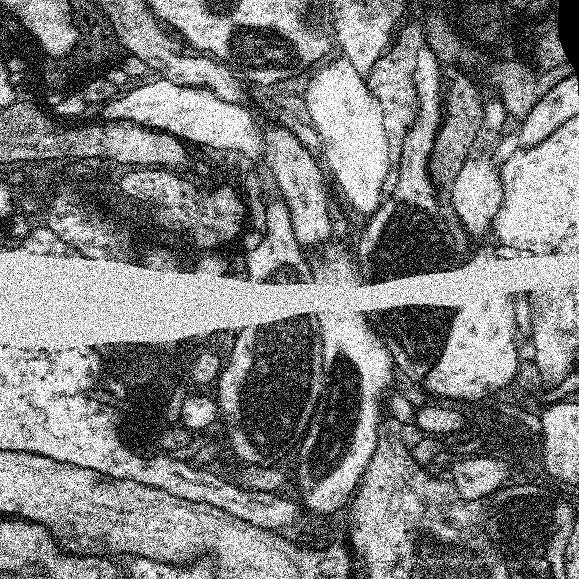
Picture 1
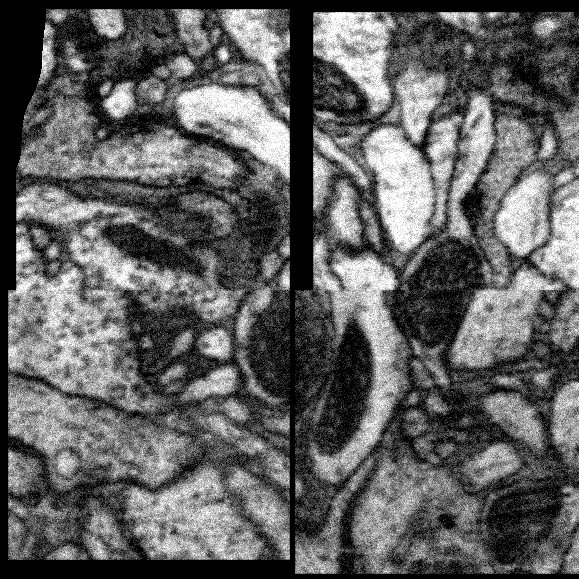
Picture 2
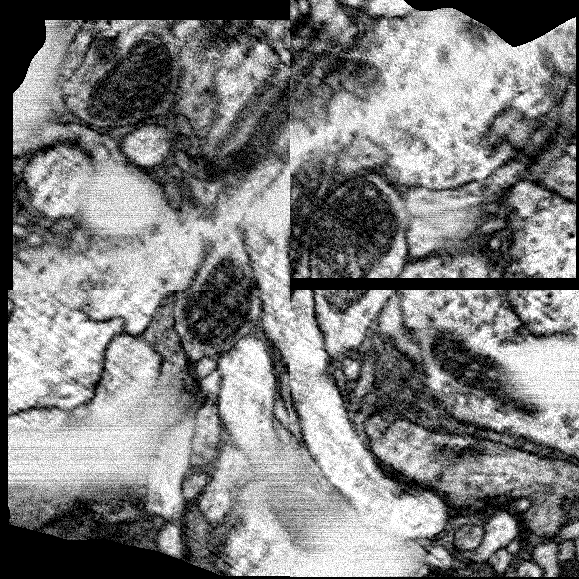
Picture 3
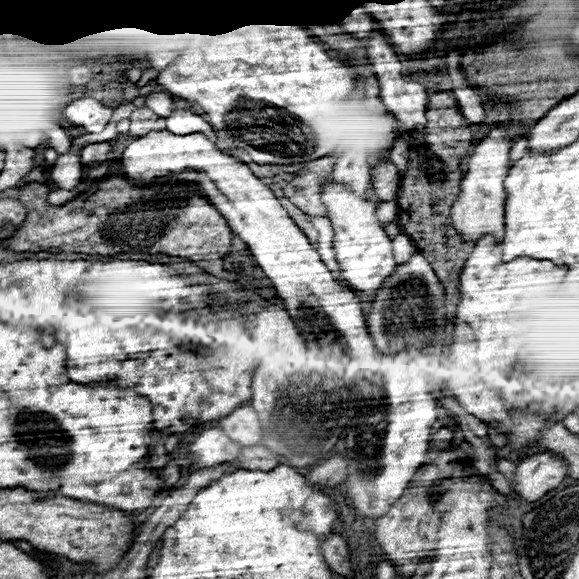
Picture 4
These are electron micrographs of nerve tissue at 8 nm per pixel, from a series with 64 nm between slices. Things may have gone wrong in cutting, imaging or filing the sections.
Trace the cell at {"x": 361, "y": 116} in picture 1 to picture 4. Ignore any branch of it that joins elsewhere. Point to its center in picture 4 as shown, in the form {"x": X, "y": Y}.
{"x": 364, "y": 250}

